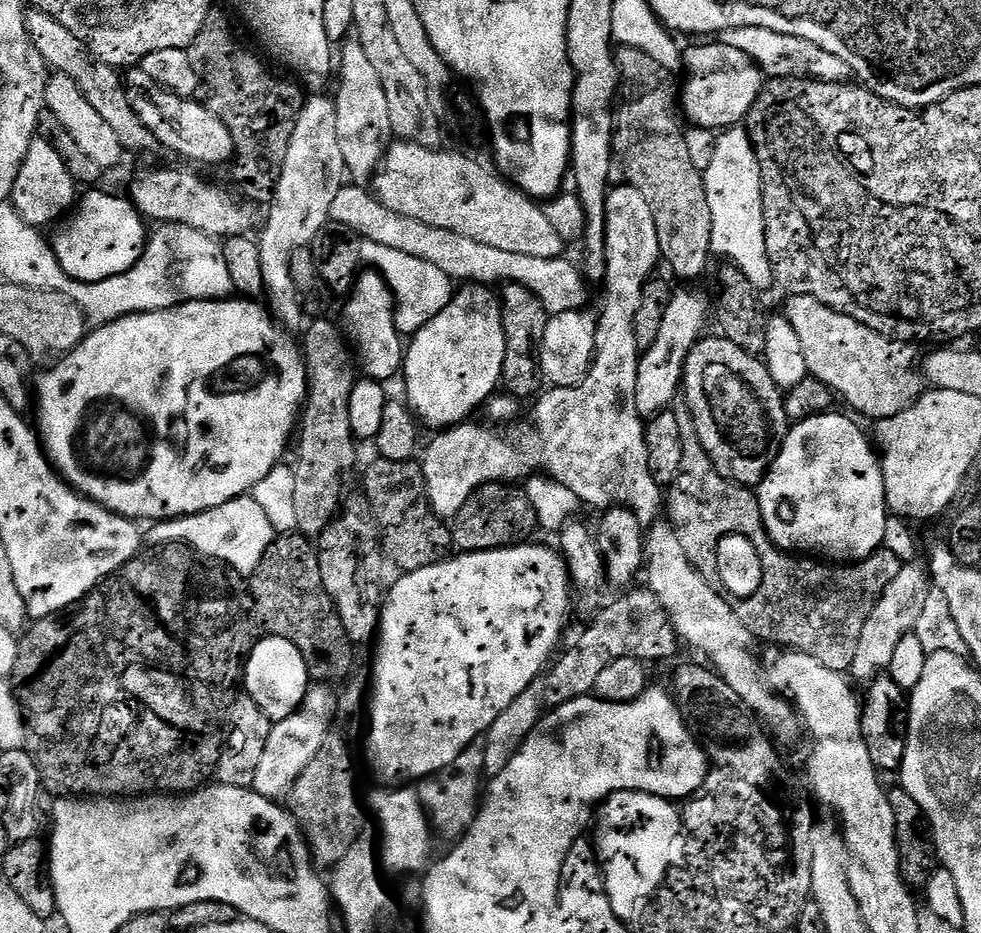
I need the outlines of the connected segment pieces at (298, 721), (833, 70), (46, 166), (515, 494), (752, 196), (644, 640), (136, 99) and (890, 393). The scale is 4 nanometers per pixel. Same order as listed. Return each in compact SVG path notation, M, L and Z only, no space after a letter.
M313 683L296 712L290 714L290 718L273 723L270 739L266 741L266 750L262 750L262 759L258 761L258 770L254 770L252 788L258 794L283 797L302 774L302 770L314 762L314 754L322 750L322 738L326 738L338 716L337 693L332 693L328 688L331 687L327 683Z
M750 26L721 32L718 40L726 46L734 46L734 50L742 50L742 54L749 56L768 78L798 76L809 80L825 80L831 84L843 84L853 79L850 66L846 66L842 58L830 54L830 50L822 50L822 46L814 46L814 42L794 38L790 34L778 34L774 30Z
M39 138L33 140L30 150L26 150L26 158L14 182L10 201L12 207L27 224L44 230L47 229L47 224L55 225L77 203L77 200L78 185L70 170L66 170L66 162L58 158L58 150L54 150L50 142Z
M511 483L484 484L458 510L451 521L453 545L460 552L489 552L495 548L514 548L531 541L538 532L534 506L523 487Z
M733 126L717 135L714 158L703 174L710 202L713 253L725 256L725 261L740 268L757 290L773 287L772 267L766 254L762 174L747 127Z
M640 586L617 596L620 597L613 604L605 603L601 607L592 622L594 624L577 638L573 648L565 647L564 654L562 652L555 661L556 666L554 664L551 667L552 674L548 680L546 678L544 689L545 705L565 704L574 698L593 695L602 670L606 670L606 666L618 658L634 658L645 662L668 660L682 648L682 641L662 602L658 602L656 595L649 592L647 587Z
M133 67L126 76L126 87L130 106L134 106L134 114L142 118L142 126L154 134L157 145L161 149L169 148L188 160L197 160L200 164L224 164L235 157L232 131L220 121L199 99L185 98L158 86L150 74Z
M789 295L787 299L788 305L786 305L785 308L782 308L782 312L783 315L788 317L790 326L794 326L794 334L798 334L798 342L802 342L802 354L806 354L806 366L808 367L809 376L822 381L826 386L830 386L832 391L836 393L837 397L839 397L841 401L845 400L845 402L853 408L853 410L851 409L853 413L861 412L862 415L869 416L869 418L872 419L872 422L889 420L898 414L902 414L906 410L910 410L910 406L917 404L920 397L924 395L926 391L926 381L924 379L921 365L918 363L918 356L916 360L917 345L915 343L905 342L903 340L891 340L889 336L878 334L874 330L870 330L870 326L866 326L862 322L858 322L846 314L836 312L832 308L827 308L825 304L818 302L814 298L810 298L809 296Z

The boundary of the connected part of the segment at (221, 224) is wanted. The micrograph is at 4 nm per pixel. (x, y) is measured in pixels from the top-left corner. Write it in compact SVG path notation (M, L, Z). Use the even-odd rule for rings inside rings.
M160 168L157 172L144 172L129 186L128 192L132 205L149 221L190 226L207 236L247 236L256 224L256 212L252 209L255 207L251 203L239 204L218 185L207 184L198 173L187 172L184 168Z

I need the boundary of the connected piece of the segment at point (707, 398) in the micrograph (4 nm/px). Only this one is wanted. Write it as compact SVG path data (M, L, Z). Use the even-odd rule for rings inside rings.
M713 334L709 340L701 338L690 349L684 363L682 396L692 411L698 438L716 469L728 479L735 480L737 484L759 485L772 468L790 427L784 409L785 393L776 385L774 378L770 378L770 370L763 359L734 346L734 342L724 339L719 334Z

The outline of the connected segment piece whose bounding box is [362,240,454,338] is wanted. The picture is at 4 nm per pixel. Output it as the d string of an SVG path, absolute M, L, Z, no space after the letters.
M363 241L362 260L365 265L384 275L384 280L396 299L396 328L401 337L411 338L416 335L426 322L438 318L442 310L451 302L454 295L454 282L438 266L430 266L422 258L410 258L410 254L402 254L402 250L394 250L390 246L378 246L378 242Z

